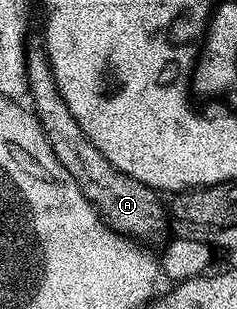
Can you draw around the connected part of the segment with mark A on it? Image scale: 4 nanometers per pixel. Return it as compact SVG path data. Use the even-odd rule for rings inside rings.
M27 49L26 84L28 98L34 101L32 113L37 118L52 152L56 152L56 160L64 164L68 176L76 180L80 192L84 192L86 199L118 233L135 240L146 240L142 238L152 237L165 224L166 218L168 219L167 207L158 199L161 198L159 191L153 190L147 183L120 172L120 168L116 168L112 160L108 160L106 154L100 152L96 144L92 144L84 128L80 128L76 116L72 116L68 104L64 104L64 96L60 96L45 49Z

